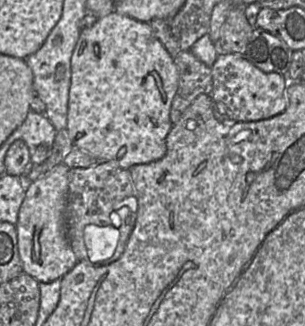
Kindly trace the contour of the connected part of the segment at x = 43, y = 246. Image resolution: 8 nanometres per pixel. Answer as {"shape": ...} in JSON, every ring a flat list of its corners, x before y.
{"shape":[[61,163,33,181,25,192,16,223,23,272,38,282,61,279,78,262,67,233,66,205,70,168]]}

